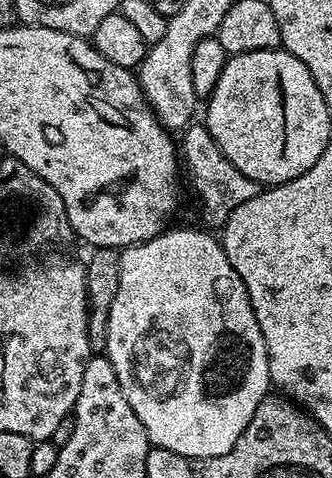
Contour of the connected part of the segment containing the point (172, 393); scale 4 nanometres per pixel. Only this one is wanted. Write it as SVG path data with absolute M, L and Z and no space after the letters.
M202 228L171 229L157 234L153 239L143 241L139 245L131 245L119 254L121 259L121 287L117 287L117 295L113 298L113 308L109 311L109 343L106 357L113 363L113 371L117 371L117 379L121 383L121 391L125 399L129 399L129 407L141 419L141 427L145 427L148 442L154 447L165 447L165 451L177 451L177 455L185 455L192 459L210 459L217 455L225 455L237 443L241 431L249 427L257 407L269 395L272 388L269 371L269 355L265 347L265 335L261 335L261 327L257 327L257 315L253 315L253 303L249 299L249 291L245 283L237 275L233 263L225 255L220 238L210 237Z

